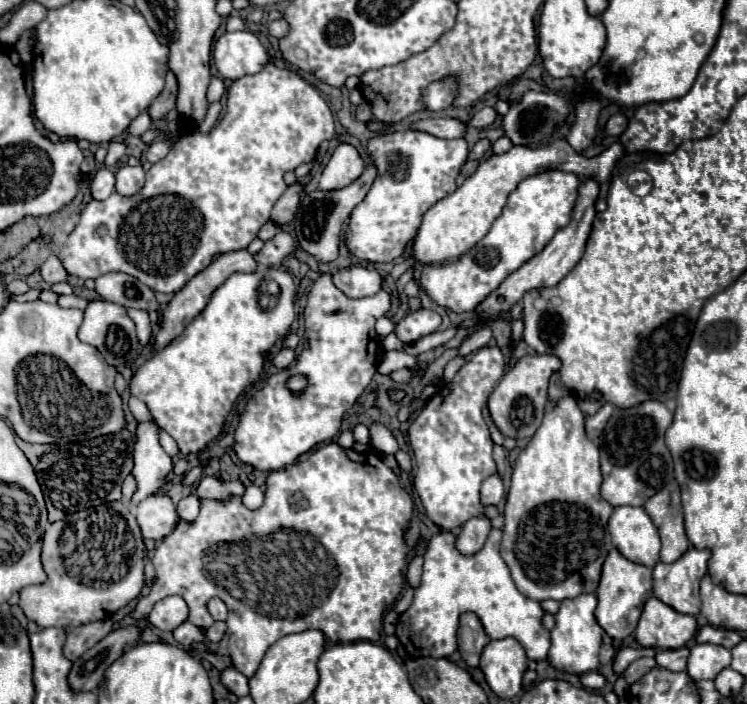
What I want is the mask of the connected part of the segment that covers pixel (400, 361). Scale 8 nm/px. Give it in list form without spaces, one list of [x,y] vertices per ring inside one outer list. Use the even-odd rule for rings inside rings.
[[[386,352],[378,366],[378,372],[392,374],[394,370],[400,370],[400,368],[418,368],[418,358],[406,352]]]

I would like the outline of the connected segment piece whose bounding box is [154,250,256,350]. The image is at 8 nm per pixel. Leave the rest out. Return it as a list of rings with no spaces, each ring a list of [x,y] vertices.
[[[236,250],[236,252],[226,252],[222,256],[218,256],[206,270],[202,270],[200,274],[196,274],[180,292],[174,294],[174,298],[170,300],[170,304],[166,306],[166,310],[162,312],[162,320],[160,320],[160,330],[154,336],[154,350],[162,350],[166,344],[170,344],[178,334],[182,334],[182,330],[204,310],[206,302],[210,300],[210,294],[234,272],[254,272],[256,270],[256,262],[254,256],[248,250]]]

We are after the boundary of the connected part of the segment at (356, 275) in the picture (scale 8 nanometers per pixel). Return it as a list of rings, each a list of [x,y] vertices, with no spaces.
[[[348,266],[348,268],[340,268],[334,274],[334,284],[348,298],[366,298],[366,296],[374,296],[382,288],[382,278],[376,270],[364,266]]]

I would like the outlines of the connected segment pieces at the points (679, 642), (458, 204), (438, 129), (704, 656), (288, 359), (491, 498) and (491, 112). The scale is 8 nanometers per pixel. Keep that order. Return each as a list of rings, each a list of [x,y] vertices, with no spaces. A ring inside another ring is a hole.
[[[652,596],[640,616],[636,640],[640,646],[658,646],[662,650],[682,648],[696,636],[696,632],[698,624],[694,616],[680,614]]]
[[[554,140],[546,146],[512,146],[506,154],[490,154],[486,160],[480,162],[478,170],[466,178],[462,186],[458,186],[452,194],[438,200],[432,208],[426,210],[422,218],[422,226],[418,230],[418,236],[412,244],[414,256],[422,264],[446,264],[456,258],[460,258],[464,252],[468,252],[476,242],[480,242],[492,222],[500,216],[508,194],[528,176],[540,174],[544,170],[564,170],[572,172],[576,176],[590,176],[598,178],[598,182],[604,182],[610,178],[610,172],[614,168],[614,162],[624,154],[624,146],[620,142],[614,142],[608,150],[604,150],[596,158],[586,158],[578,154],[566,140]]]
[[[426,118],[418,120],[412,128],[426,130],[438,138],[464,138],[466,134],[466,122],[456,118]]]
[[[694,644],[688,658],[688,674],[694,682],[714,680],[716,674],[730,666],[730,650],[716,644]]]
[[[284,348],[284,350],[280,350],[276,356],[274,356],[274,360],[272,360],[272,364],[276,366],[276,368],[280,368],[280,370],[284,370],[286,366],[290,366],[292,362],[294,362],[294,350],[290,350],[290,348]]]
[[[498,474],[488,476],[482,482],[482,502],[484,504],[498,504],[504,496],[504,482]]]
[[[484,106],[480,112],[476,112],[476,114],[470,118],[468,126],[486,128],[486,126],[490,126],[490,124],[496,120],[496,116],[498,116],[498,112],[496,112],[494,108],[490,108],[490,106]]]

